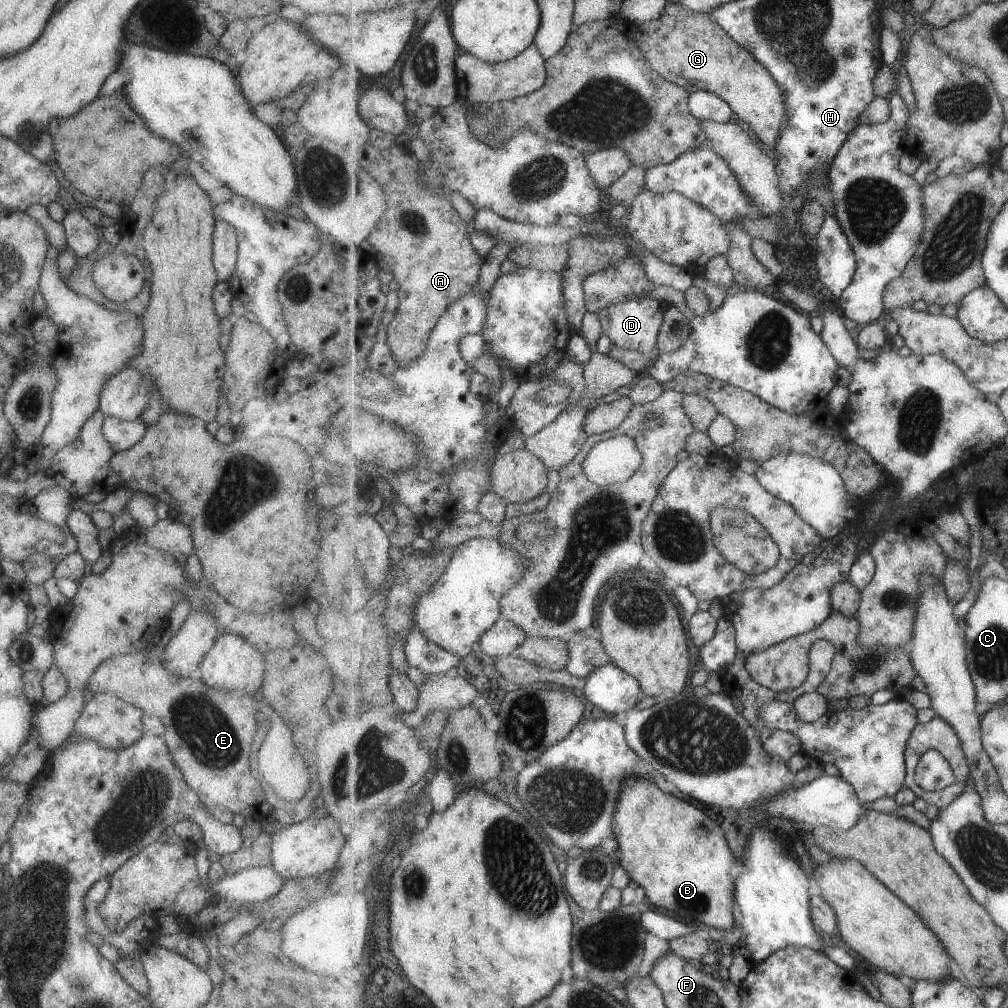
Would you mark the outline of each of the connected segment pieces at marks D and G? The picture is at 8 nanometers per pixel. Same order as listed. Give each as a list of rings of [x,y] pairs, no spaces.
[[[649,297],[636,298],[624,303],[608,306],[598,312],[602,322],[603,333],[614,345],[627,350],[636,350],[649,360],[660,356],[659,332],[665,320],[665,313],[670,308],[670,304],[662,299],[651,299]]]
[[[679,2],[669,3],[665,12],[657,20],[645,22],[634,26],[632,33],[639,42],[639,48],[646,54],[646,59],[653,70],[662,74],[665,78],[671,78],[671,82],[679,84],[691,92],[698,90],[709,91],[721,96],[730,103],[734,110],[735,119],[742,124],[748,125],[765,144],[777,147],[777,140],[781,136],[783,126],[787,124],[787,93],[779,82],[762,63],[754,52],[747,47],[742,47],[730,34],[711,18],[710,13],[693,12],[681,6]]]

